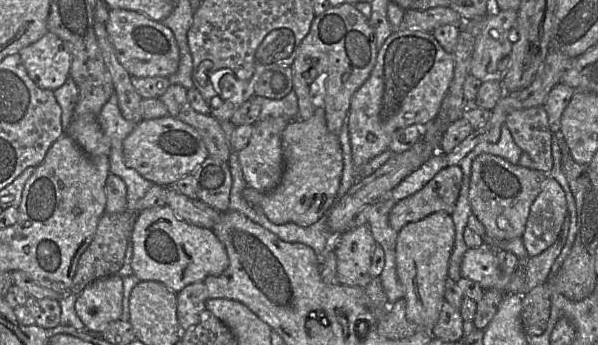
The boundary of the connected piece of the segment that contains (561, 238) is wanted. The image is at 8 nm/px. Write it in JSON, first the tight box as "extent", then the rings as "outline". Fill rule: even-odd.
{"extent":[524,208,570,293],"outline":[[[567,208],[567,215],[556,242],[545,251],[543,251],[540,255],[529,258],[526,263],[524,263],[524,268],[526,271],[526,293],[538,285],[546,282],[549,278],[553,262],[558,257],[566,243],[569,226],[570,216],[568,214]]]}

